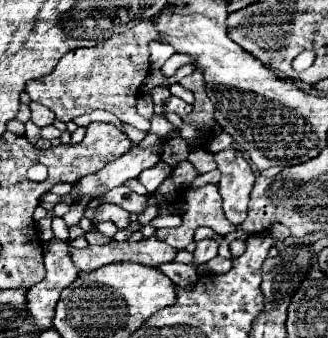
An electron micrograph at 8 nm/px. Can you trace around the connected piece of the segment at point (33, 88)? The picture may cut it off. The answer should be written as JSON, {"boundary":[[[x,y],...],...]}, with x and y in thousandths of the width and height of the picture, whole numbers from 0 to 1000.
{"boundary":[[[448,56],[409,80],[345,104],[296,139],[229,145],[168,192],[168,204],[107,240],[82,246],[82,275],[95,299],[155,322],[180,358],[210,364],[253,334],[314,322],[345,334],[369,364],[393,364],[430,388],[454,388],[454,358],[418,340],[412,299],[424,287],[424,257],[457,213],[454,127],[488,118],[485,95]]]}

